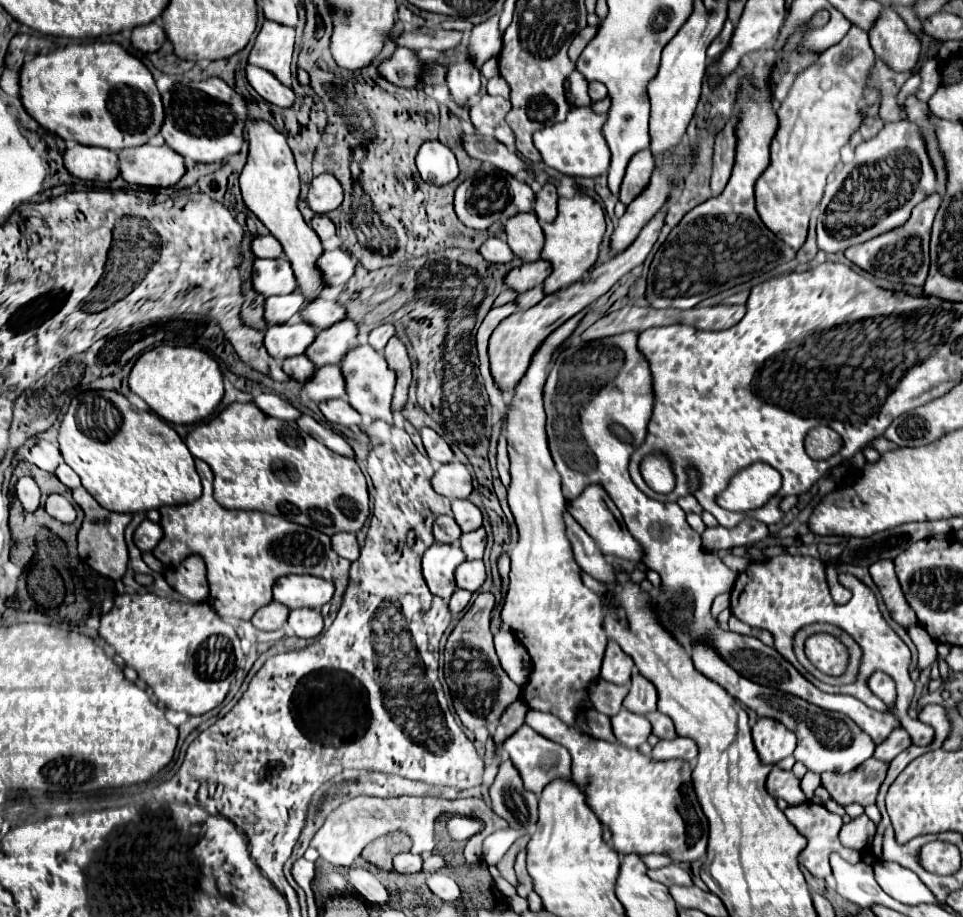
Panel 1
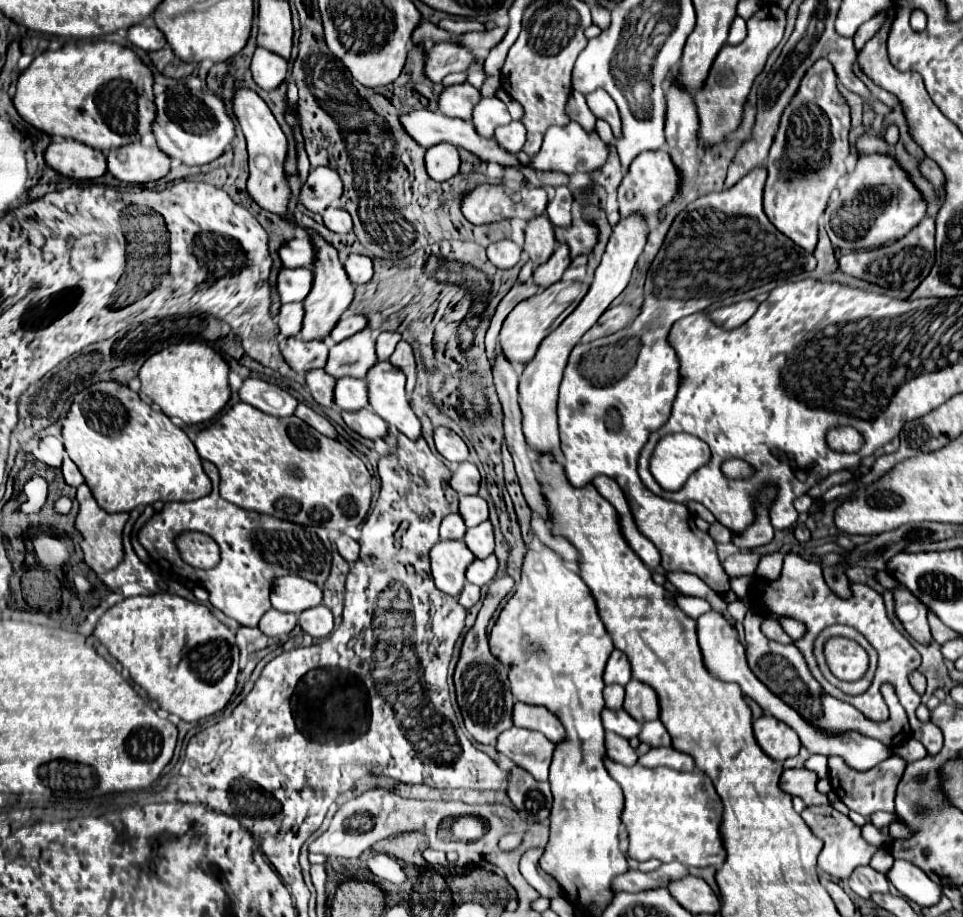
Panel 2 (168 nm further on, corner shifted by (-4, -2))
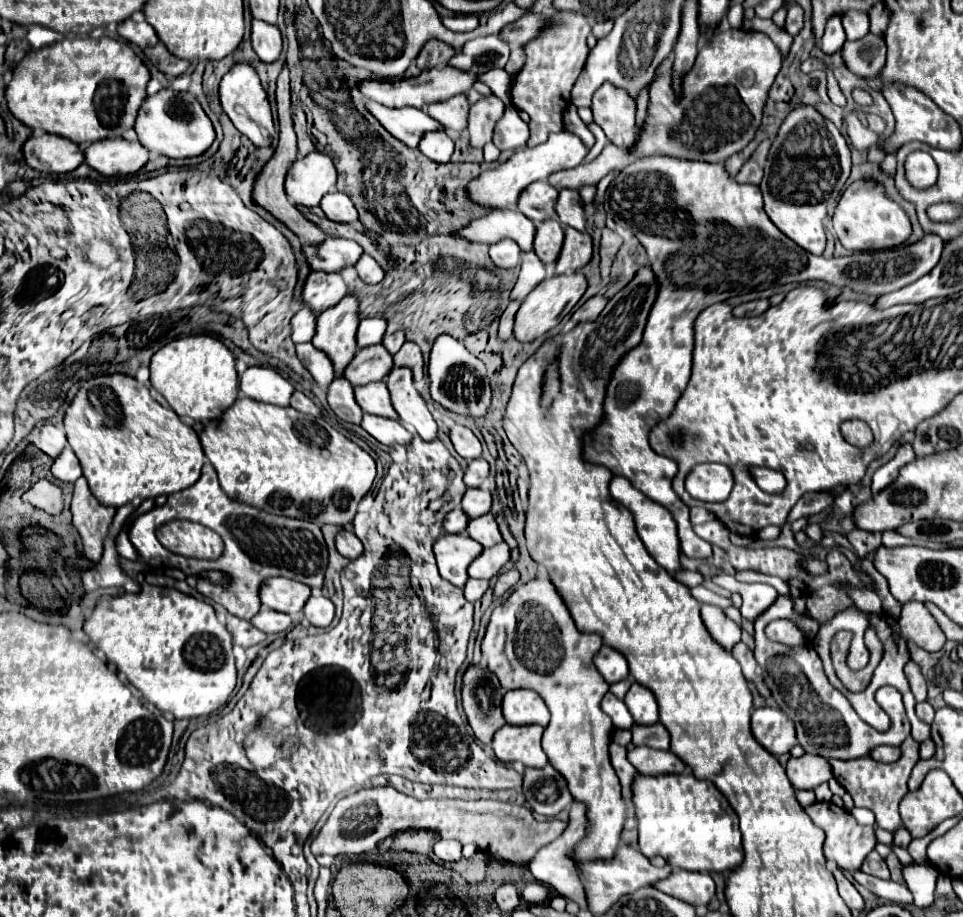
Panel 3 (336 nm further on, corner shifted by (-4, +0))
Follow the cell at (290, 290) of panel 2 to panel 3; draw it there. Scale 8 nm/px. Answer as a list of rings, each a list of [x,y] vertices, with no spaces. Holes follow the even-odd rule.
[[[313,271],[303,289],[303,301],[311,307],[315,315],[323,313],[331,305],[337,305],[345,295],[351,293],[351,287],[339,273]]]

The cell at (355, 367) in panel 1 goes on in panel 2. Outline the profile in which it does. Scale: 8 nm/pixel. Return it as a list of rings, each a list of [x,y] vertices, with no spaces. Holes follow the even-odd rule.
[[[377,361],[365,375],[369,407],[409,439],[421,437],[421,423],[405,399],[405,375],[389,361]]]

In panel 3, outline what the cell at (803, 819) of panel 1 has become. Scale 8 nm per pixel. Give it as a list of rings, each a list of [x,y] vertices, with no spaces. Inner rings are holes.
[[[813,803],[813,805],[805,807],[805,811],[811,817],[811,821],[825,831],[825,845],[823,845],[825,857],[837,861],[837,865],[841,869],[853,873],[855,869],[861,867],[861,863],[867,857],[867,853],[871,853],[875,849],[877,839],[875,839],[873,827],[859,825],[845,809],[837,807],[835,803]]]

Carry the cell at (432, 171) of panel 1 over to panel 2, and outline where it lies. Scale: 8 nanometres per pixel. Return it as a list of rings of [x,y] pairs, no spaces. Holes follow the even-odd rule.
[[[439,143],[431,149],[427,149],[425,155],[425,167],[427,175],[433,181],[447,181],[459,173],[459,153],[449,143]]]

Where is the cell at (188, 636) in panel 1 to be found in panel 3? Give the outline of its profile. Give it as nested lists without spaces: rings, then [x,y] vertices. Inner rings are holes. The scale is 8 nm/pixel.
[[[145,583],[139,593],[123,593],[97,603],[91,617],[83,623],[89,641],[105,653],[107,661],[115,663],[127,681],[141,691],[159,711],[175,715],[175,719],[189,719],[209,715],[219,709],[231,695],[237,683],[235,657],[231,651],[231,635],[215,617],[207,601],[185,595],[177,589],[157,587]]]

